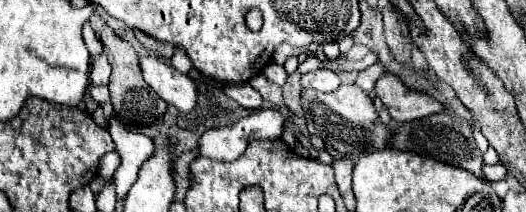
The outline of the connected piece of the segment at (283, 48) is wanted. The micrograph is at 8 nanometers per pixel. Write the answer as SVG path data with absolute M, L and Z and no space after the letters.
M281 44L281 46L275 50L275 58L273 58L273 60L283 66L291 56L299 56L299 52L297 52L293 46L289 46L289 44Z

